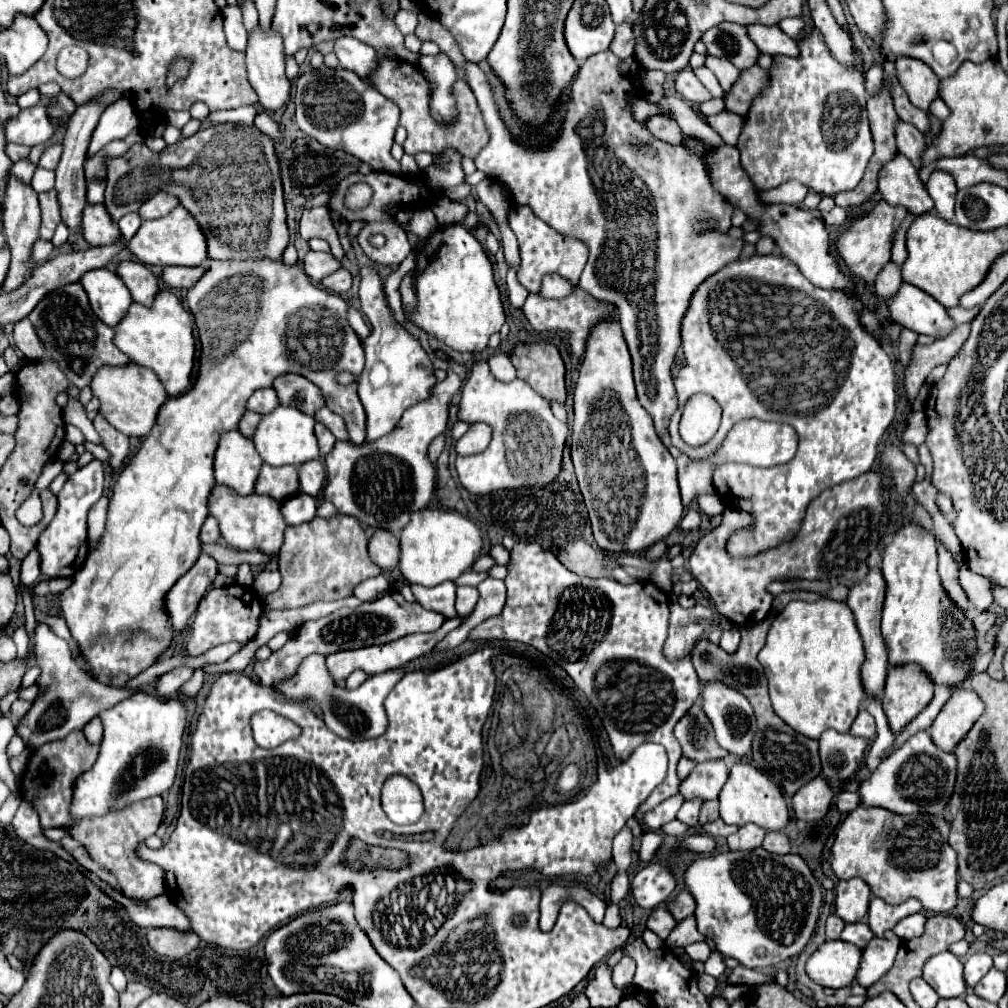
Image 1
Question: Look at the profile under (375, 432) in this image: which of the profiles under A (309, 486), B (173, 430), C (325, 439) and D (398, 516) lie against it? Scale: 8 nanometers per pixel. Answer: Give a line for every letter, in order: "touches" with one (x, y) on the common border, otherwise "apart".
A: apart
B: touches (363, 409)
C: apart
D: touches (401, 416)

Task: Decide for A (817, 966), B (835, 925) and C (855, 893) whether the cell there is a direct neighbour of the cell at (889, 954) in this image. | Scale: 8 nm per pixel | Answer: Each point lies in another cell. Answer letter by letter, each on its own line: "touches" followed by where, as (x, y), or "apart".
A: touches (859, 964)
B: apart
C: apart

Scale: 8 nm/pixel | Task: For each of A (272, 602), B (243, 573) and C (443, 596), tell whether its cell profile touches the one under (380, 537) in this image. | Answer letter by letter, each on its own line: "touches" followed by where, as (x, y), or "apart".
A: touches (370, 557)
B: apart
C: apart

